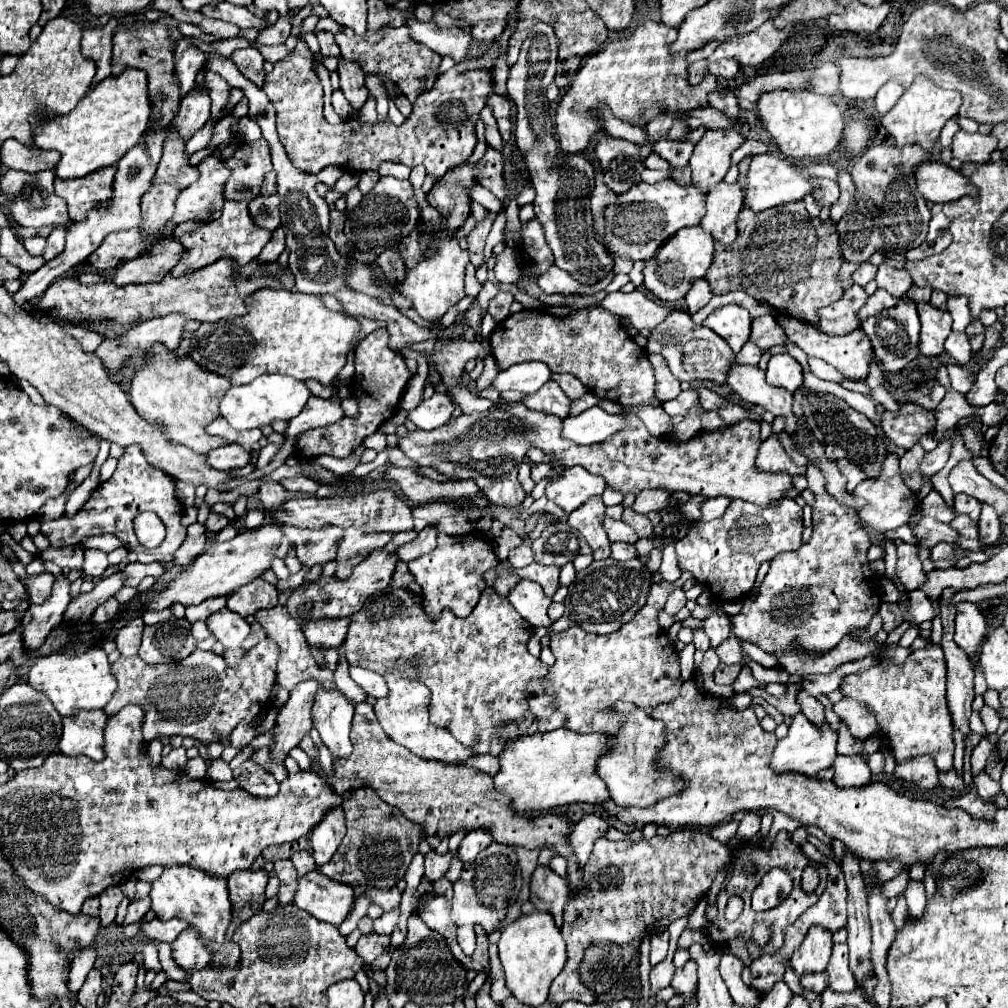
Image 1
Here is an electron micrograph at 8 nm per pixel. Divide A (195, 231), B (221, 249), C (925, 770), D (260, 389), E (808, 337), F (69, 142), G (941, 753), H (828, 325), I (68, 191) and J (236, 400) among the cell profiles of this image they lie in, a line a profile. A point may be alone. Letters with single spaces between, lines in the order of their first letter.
A B
C
D J
E
F
G
H
I

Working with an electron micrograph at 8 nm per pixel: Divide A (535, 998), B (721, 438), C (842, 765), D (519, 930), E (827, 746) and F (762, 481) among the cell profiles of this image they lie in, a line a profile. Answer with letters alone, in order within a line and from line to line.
A D
B F
C
E

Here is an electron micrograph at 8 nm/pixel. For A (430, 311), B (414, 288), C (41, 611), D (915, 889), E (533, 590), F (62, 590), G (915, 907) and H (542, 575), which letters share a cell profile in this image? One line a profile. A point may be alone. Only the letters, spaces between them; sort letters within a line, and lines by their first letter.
A B
C F
D G
E
H

